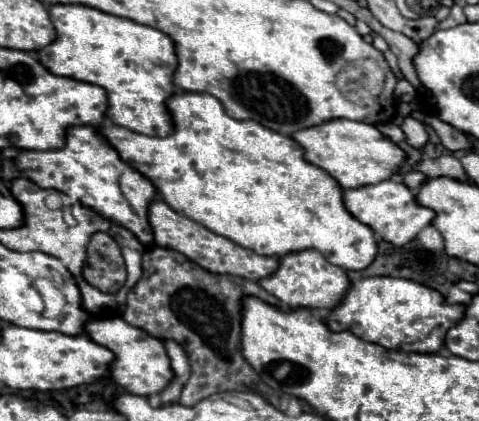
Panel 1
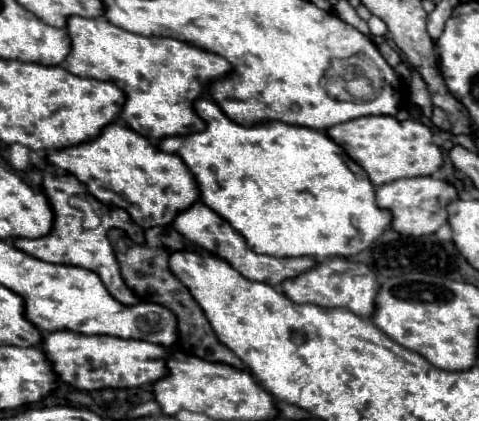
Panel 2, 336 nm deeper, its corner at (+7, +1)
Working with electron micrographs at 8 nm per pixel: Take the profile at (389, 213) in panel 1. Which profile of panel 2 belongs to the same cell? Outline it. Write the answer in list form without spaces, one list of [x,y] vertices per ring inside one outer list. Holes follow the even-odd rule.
[[[403,178],[375,188],[377,206],[389,210],[393,214],[393,230],[403,236],[427,236],[433,234],[439,226],[447,224],[447,210],[445,206],[457,198],[457,190],[437,178]]]

